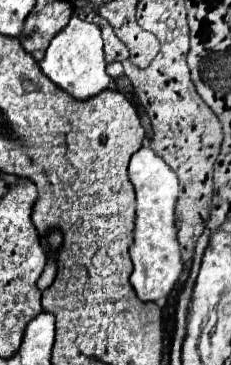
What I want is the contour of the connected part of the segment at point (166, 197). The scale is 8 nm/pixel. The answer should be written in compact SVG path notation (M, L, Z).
M142 146L138 152L132 154L128 176L136 190L136 226L134 244L130 248L134 272L130 276L130 284L134 286L142 302L164 302L182 272L182 256L174 220L174 208L180 196L180 182L176 172L148 146Z

